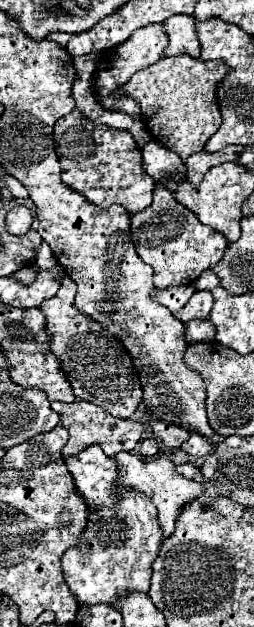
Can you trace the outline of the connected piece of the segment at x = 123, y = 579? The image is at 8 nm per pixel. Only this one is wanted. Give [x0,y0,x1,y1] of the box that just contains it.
[61,449,161,605]

